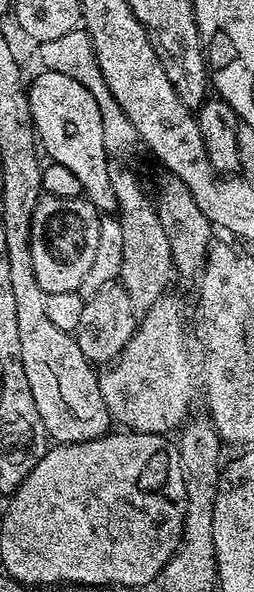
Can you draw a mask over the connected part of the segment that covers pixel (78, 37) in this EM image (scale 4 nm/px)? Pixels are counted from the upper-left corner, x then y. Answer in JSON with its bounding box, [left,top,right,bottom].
[39,28,137,156]

